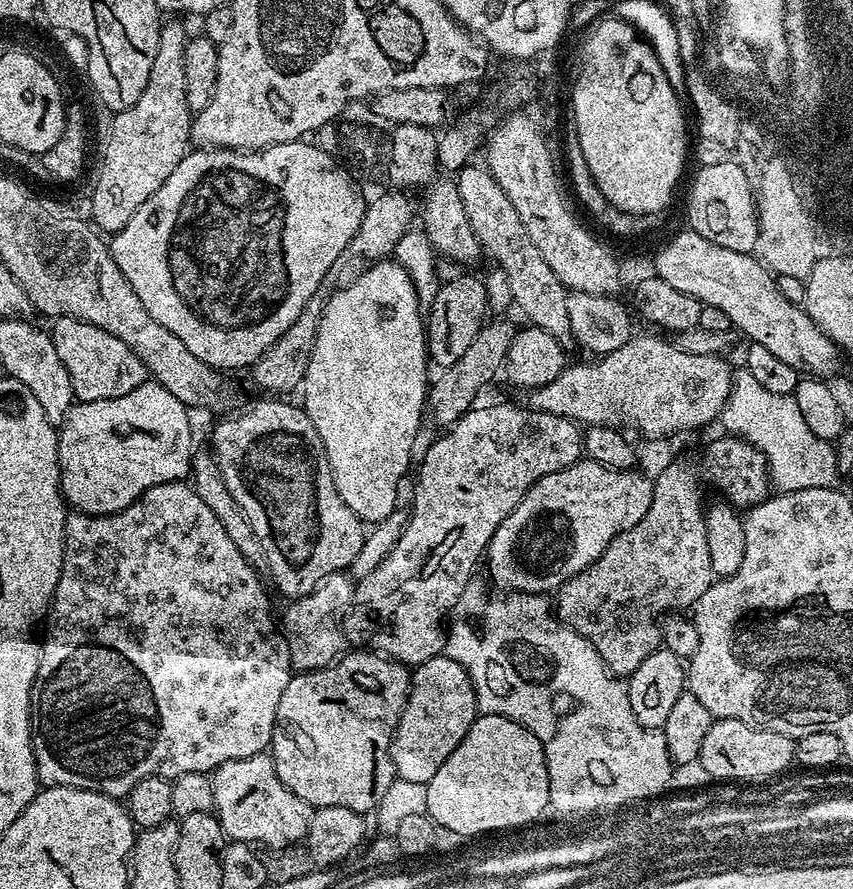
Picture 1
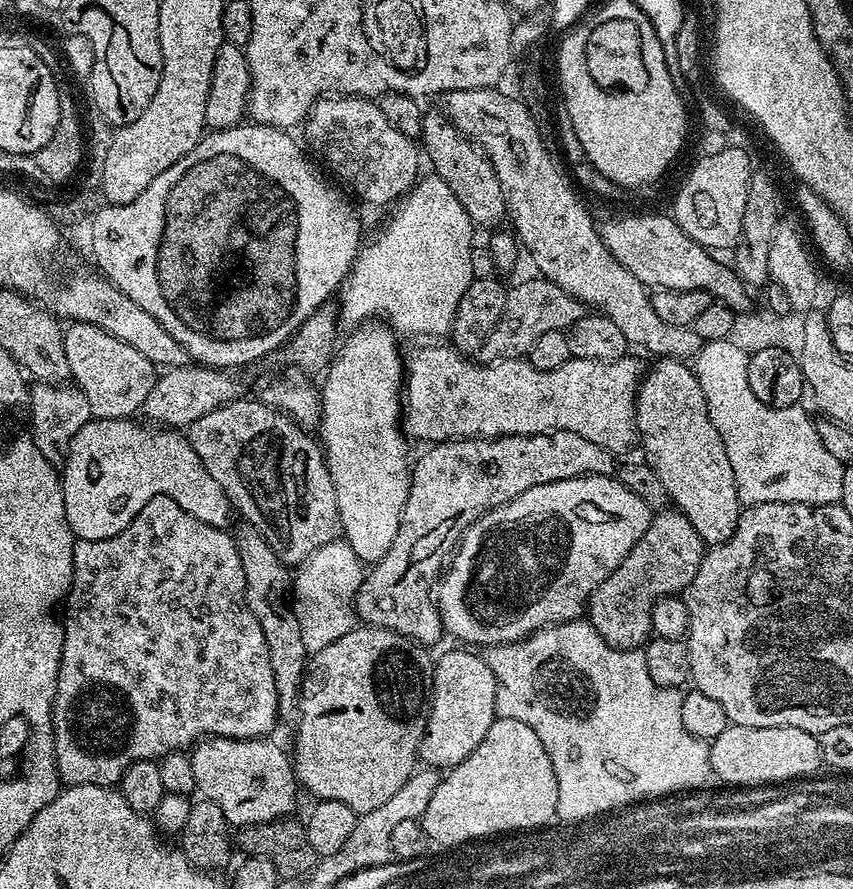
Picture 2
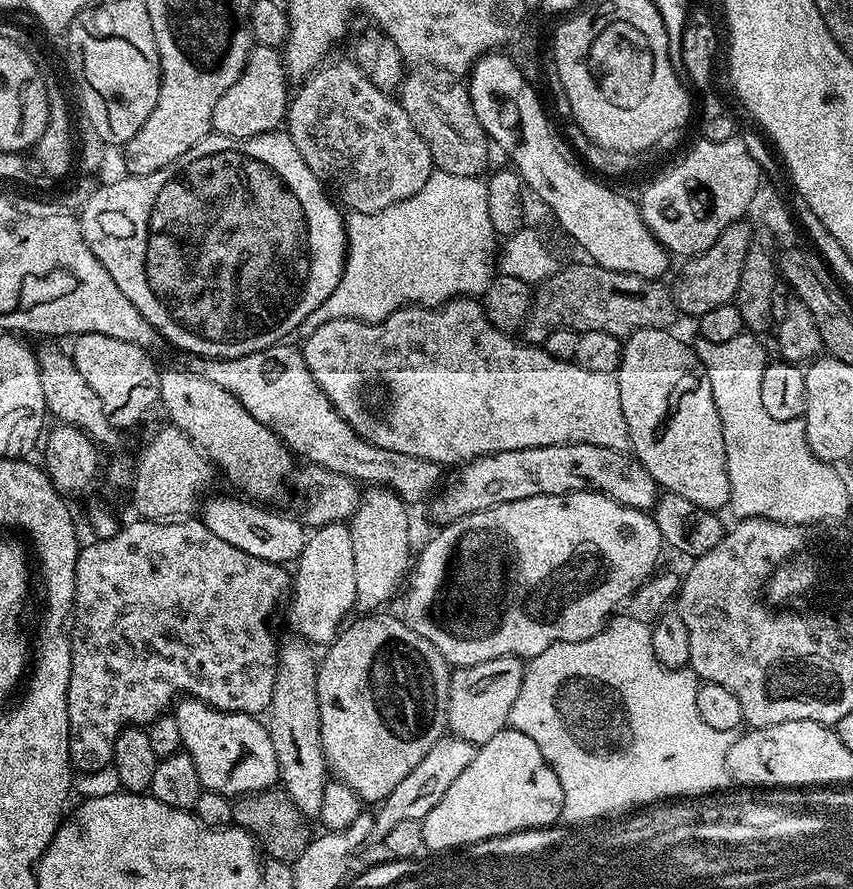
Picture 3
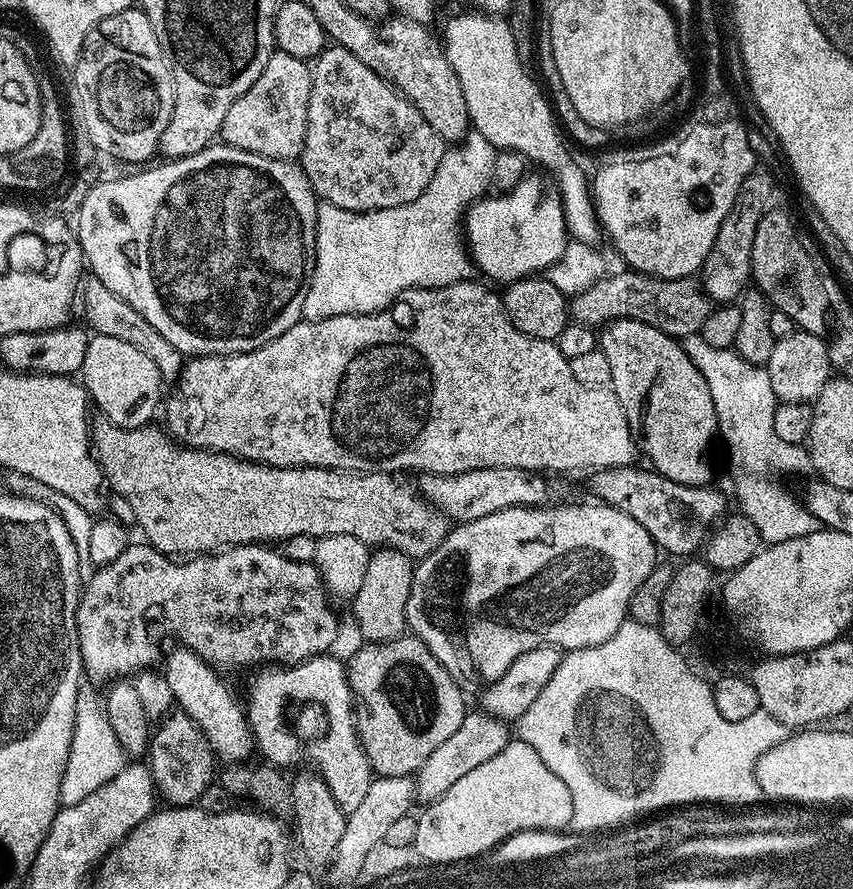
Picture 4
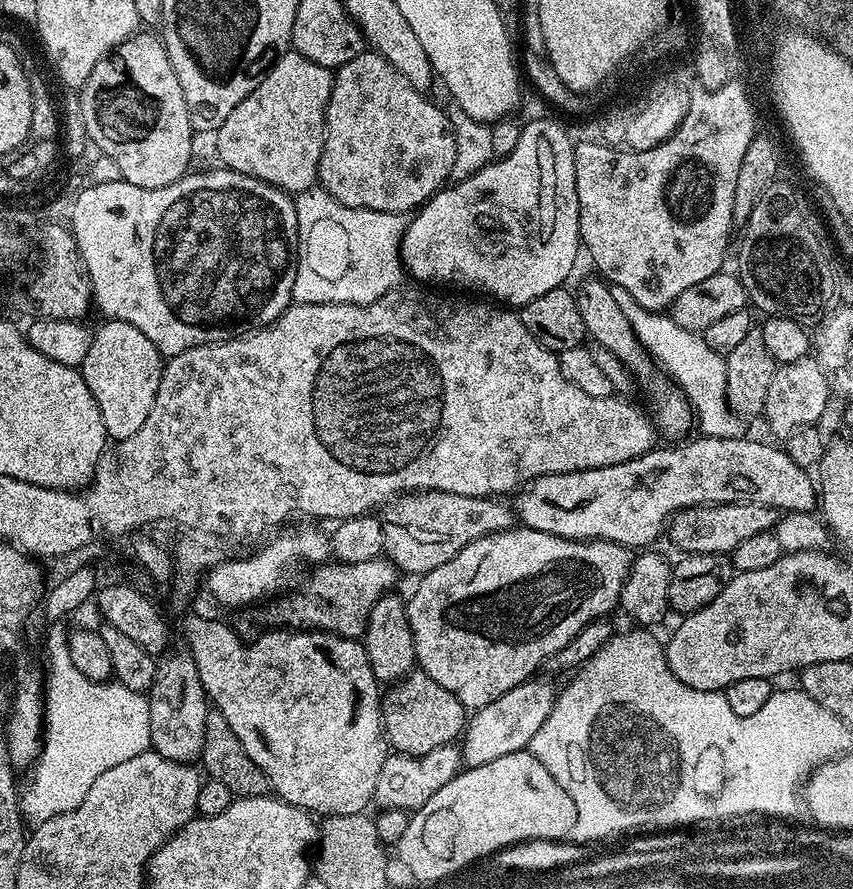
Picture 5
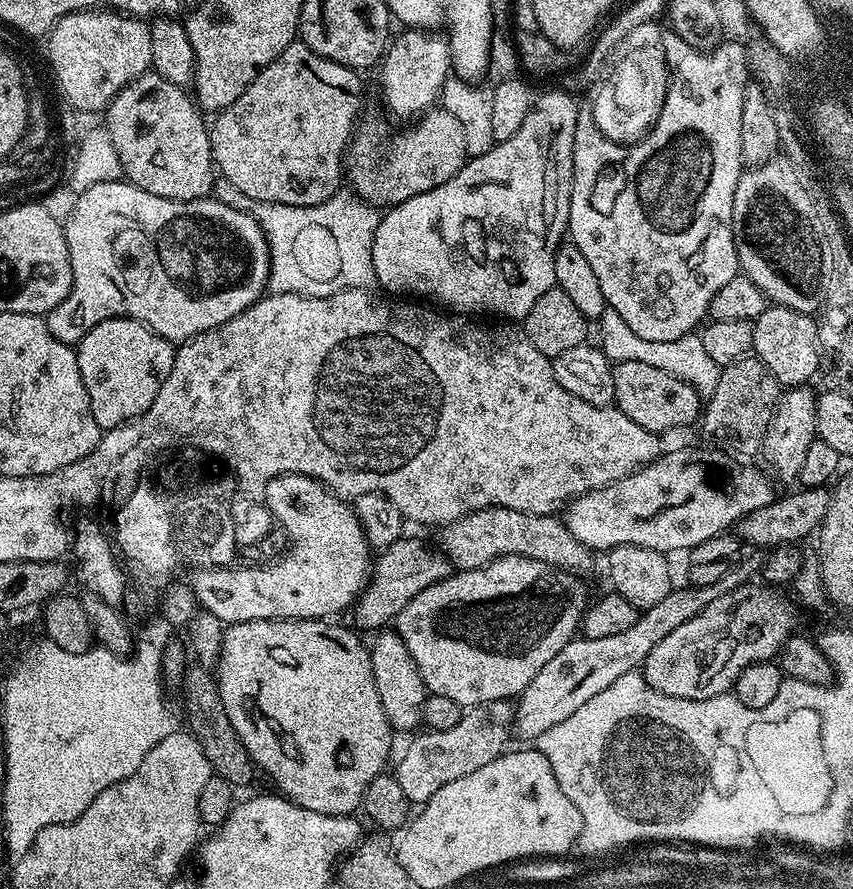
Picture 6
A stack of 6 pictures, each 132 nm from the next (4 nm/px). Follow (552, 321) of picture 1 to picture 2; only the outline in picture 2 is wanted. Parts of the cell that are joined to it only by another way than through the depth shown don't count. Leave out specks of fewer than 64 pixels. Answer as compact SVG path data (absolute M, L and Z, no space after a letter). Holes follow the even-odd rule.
M425 111L418 140L426 160L428 155L428 160L432 163L431 171L442 178L442 182L446 182L450 190L454 190L454 198L462 202L462 210L466 210L473 225L480 227L481 224L487 230L492 230L503 225L500 223L505 223L506 202L502 198L502 186L498 186L498 174L494 174L494 166L490 166L483 152L472 141L460 135L443 111Z

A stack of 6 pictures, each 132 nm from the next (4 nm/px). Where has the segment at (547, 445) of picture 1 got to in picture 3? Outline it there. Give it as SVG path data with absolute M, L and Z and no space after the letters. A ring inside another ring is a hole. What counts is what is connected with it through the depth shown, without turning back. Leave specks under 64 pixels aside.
M586 442L491 452L488 456L480 456L477 460L467 461L457 472L460 473L449 484L447 481L443 485L442 491L435 497L437 500L432 512L440 519L440 522L460 520L463 516L469 516L475 512L522 498L565 496L571 492L597 492L612 500L617 500L620 504L645 510L655 509L658 499L656 479L652 477L650 470L646 470L646 466L642 466L642 462L632 455L631 451L619 452L618 450L610 450L606 446L590 446Z

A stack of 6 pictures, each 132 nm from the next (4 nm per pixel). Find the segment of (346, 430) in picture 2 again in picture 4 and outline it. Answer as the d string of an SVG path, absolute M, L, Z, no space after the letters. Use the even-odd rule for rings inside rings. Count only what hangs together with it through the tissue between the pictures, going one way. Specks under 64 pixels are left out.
M380 546L369 555L366 578L362 578L362 587L350 604L350 608L356 611L356 624L365 641L383 642L405 635L408 628L406 602L410 598L413 567L413 557L402 554L396 548Z

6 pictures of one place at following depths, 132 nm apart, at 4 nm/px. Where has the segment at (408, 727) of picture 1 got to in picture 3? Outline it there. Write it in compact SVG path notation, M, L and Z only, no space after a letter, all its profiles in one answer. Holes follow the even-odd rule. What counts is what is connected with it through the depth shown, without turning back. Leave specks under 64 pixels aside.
M503 656L486 662L478 662L474 666L456 668L448 677L448 728L451 735L479 746L490 742L494 734L509 727L508 715L514 706L514 700L518 698L523 677L524 664L518 656Z

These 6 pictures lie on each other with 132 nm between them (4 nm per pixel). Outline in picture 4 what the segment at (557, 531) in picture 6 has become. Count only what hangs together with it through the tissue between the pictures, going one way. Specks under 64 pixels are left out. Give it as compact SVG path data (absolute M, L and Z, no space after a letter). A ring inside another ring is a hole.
M103 418L97 419L91 425L90 439L92 451L100 469L104 471L107 487L112 488L128 503L134 519L140 523L144 531L143 539L152 547L157 548L163 556L173 558L191 558L201 554L219 552L225 548L235 548L237 544L263 544L281 540L287 542L296 535L312 535L317 538L330 534L350 534L369 546L383 546L396 548L402 554L413 558L423 558L433 552L435 548L448 537L450 521L447 512L434 507L429 500L425 500L415 487L408 484L399 484L395 475L387 472L346 472L338 468L272 468L269 464L254 464L251 460L241 460L239 456L229 456L226 452L209 452L207 448L189 448L181 446L168 435L160 426L145 426L142 428L120 428Z

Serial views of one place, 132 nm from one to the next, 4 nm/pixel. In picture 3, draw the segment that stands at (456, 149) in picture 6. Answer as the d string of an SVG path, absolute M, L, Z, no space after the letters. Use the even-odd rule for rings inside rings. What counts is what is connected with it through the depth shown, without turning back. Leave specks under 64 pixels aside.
M355 59L334 60L321 64L297 92L295 89L288 101L286 131L294 146L298 146L298 154L306 158L306 166L314 170L321 184L345 209L348 207L349 213L374 214L418 194L426 186L426 178L434 171L430 146L414 130L414 122L406 118L406 110L389 93L374 86Z

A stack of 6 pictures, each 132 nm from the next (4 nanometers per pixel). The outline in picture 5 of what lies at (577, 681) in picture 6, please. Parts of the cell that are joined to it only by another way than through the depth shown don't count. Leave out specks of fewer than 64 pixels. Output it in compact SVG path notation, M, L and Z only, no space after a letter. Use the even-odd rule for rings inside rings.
M533 678L514 686L514 690L506 690L502 698L494 698L494 702L471 713L462 733L462 760L467 767L486 766L486 762L494 762L494 758L503 758L506 754L527 749L534 734L538 734L542 722L546 722L558 695L555 687L552 689L546 681L540 679Z

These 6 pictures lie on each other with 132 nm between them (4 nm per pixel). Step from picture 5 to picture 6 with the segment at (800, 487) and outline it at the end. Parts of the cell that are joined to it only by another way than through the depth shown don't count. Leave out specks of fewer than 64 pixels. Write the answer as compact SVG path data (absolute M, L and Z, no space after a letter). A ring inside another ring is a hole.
M676 448L673 452L665 451L653 464L639 468L610 486L602 486L598 490L590 490L577 496L563 509L562 519L570 534L574 534L578 542L593 550L646 546L665 554L680 551L683 553L685 550L697 548L710 538L727 533L731 524L733 527L743 516L766 506L774 499L773 481L761 472L748 464L735 464L730 457L723 456L720 452L703 452L700 448Z

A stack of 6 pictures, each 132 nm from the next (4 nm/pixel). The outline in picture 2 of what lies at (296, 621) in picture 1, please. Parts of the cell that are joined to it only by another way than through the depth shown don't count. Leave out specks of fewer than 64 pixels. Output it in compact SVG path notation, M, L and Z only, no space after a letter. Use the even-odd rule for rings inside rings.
M343 538L314 550L314 554L295 569L290 599L298 618L298 630L302 630L302 643L310 654L326 650L330 642L338 642L342 634L350 634L350 630L357 627L356 595L365 575L365 565Z

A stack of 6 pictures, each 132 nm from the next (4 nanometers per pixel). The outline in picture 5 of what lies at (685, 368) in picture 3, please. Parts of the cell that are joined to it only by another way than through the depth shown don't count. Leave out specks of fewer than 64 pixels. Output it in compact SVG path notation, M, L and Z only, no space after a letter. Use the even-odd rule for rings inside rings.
M595 279L584 280L577 288L574 288L574 295L578 302L578 314L582 314L585 333L595 343L614 350L614 354L618 354L620 361L628 367L628 371L638 381L639 387L640 384L644 387L649 402L656 404L654 423L657 433L661 437L687 437L689 435L687 432L694 428L694 413L691 404L675 383L663 371L658 370L651 354L641 346L640 339L634 334L626 314L622 314L622 310L618 310L617 293L603 279Z

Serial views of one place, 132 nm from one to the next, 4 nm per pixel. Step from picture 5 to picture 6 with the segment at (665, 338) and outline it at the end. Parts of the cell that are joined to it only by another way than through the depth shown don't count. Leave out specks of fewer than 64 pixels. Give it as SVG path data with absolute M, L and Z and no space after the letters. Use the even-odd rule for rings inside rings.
M611 310L605 311L600 317L598 327L600 327L601 340L599 343L609 360L647 362L649 366L658 366L658 370L666 370L666 374L674 374L682 378L690 386L694 386L694 390L702 398L709 398L714 394L722 368L714 362L714 358L710 358L710 354L706 354L706 350L702 350L699 335L689 334L674 342L646 342L646 338L638 338L638 334L634 334L634 330L630 330L630 326L622 322L620 315Z

